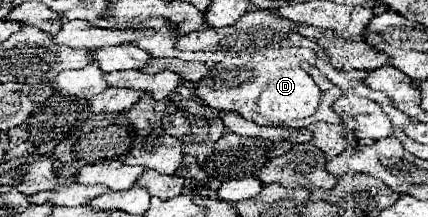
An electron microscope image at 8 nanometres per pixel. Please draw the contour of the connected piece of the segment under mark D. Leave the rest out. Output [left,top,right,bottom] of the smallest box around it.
[198,48,342,128]

